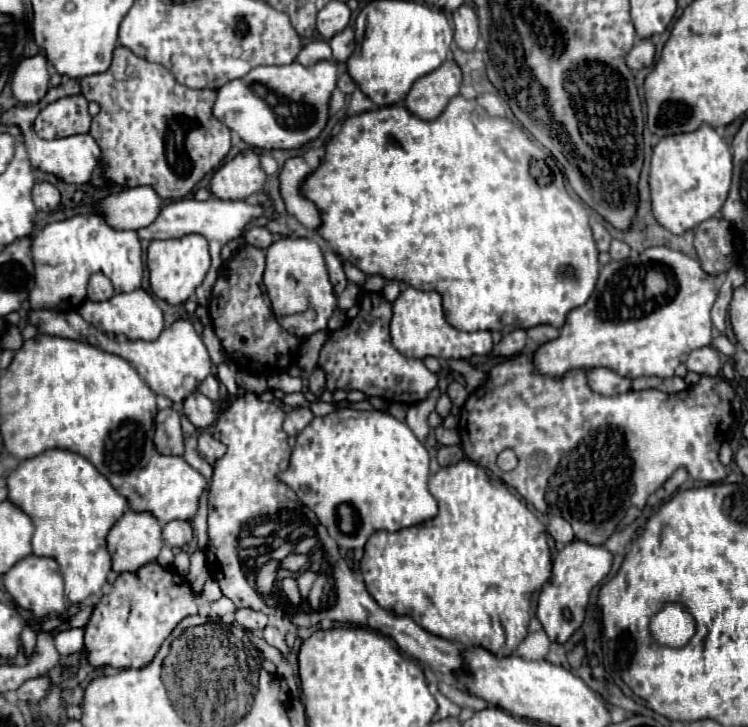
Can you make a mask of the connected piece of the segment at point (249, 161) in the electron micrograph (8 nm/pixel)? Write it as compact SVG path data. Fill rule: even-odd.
M252 149L224 163L210 179L210 195L216 199L244 199L262 191L268 175L260 169L260 155Z

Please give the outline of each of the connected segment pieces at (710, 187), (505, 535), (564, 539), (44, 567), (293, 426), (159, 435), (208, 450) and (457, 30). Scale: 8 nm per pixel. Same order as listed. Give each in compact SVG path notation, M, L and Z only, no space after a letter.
M702 125L696 131L680 133L680 135L666 135L658 141L658 145L652 151L652 163L650 163L650 195L652 195L652 211L658 223L666 227L672 233L686 233L694 229L698 223L714 217L718 209L724 205L730 189L732 179L732 151L728 143L710 127Z
M468 459L442 467L430 477L428 489L440 507L434 519L396 533L376 531L368 539L360 561L366 589L382 609L412 617L422 629L436 637L456 641L464 647L482 647L496 657L508 657L528 633L532 595L552 577L546 529L504 483L494 481L484 467Z
M552 517L550 523L548 523L548 533L554 537L556 543L570 543L574 541L574 533L572 533L572 527L566 519L562 517Z
M28 555L26 559L20 559L6 575L4 575L6 591L14 597L18 607L30 611L36 619L46 619L46 615L60 615L66 611L66 599L64 599L64 583L60 567L50 557L36 557Z
M300 407L288 413L286 421L284 421L284 429L288 435L298 435L310 421L314 419L314 413L308 407Z
M158 409L154 445L162 455L184 455L180 415L174 409Z
M202 431L198 437L198 453L206 463L214 465L226 453L226 445L220 443L218 439L214 439L210 433Z
M460 5L452 13L454 23L454 41L462 51L474 51L476 41L480 37L478 33L478 15L470 5Z

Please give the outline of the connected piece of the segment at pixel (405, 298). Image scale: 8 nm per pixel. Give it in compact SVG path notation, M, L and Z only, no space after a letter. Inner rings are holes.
M414 287L404 289L398 299L392 303L392 323L390 323L390 337L392 345L406 357L424 359L424 357L436 357L436 359L468 359L472 355L486 357L492 353L494 343L490 331L458 331L454 329L442 313L442 299L436 291L418 291Z

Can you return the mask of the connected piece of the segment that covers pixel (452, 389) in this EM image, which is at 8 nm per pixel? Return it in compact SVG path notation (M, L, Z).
M452 381L450 385L448 385L448 397L452 399L452 405L454 407L462 407L462 403L466 401L466 397L468 397L468 391L466 391L466 387L464 385L460 385L458 381Z

